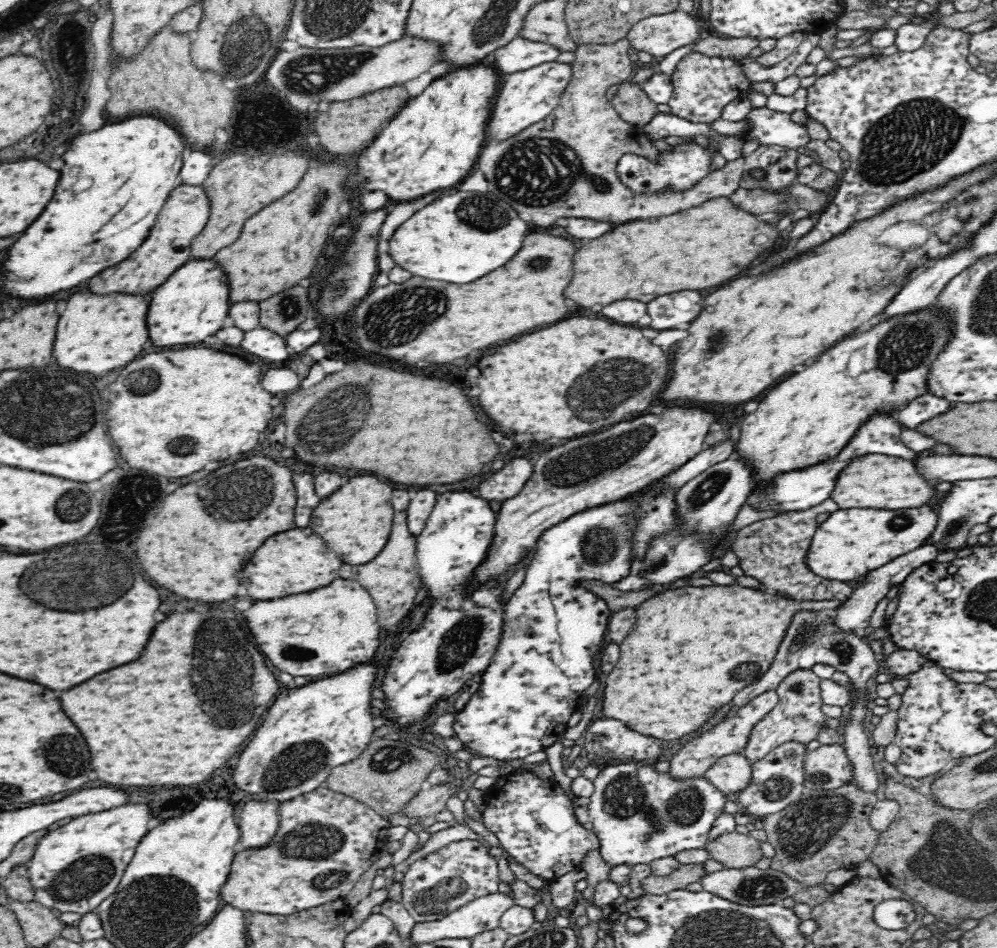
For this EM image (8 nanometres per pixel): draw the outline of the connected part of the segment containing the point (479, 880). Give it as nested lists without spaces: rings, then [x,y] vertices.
[[[472,837],[470,840],[451,842],[414,861],[400,880],[401,904],[415,923],[438,921],[482,896],[499,892],[500,882],[496,859]]]

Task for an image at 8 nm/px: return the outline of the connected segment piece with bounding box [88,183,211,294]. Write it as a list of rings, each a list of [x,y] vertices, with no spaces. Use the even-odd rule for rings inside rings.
[[[178,183],[174,187],[174,192],[170,192],[168,195],[168,200],[164,203],[164,208],[161,208],[144,244],[138,250],[134,250],[128,256],[128,260],[94,276],[88,284],[90,292],[94,292],[94,294],[110,294],[110,292],[140,294],[142,292],[144,294],[144,292],[150,292],[156,286],[164,284],[166,278],[174,270],[188,262],[190,244],[206,226],[210,216],[210,207],[211,200],[203,184],[194,186],[193,184]]]

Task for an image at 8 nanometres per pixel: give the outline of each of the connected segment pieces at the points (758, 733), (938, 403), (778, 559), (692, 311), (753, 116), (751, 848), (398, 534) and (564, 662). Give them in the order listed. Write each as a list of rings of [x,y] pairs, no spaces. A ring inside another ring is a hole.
[[[799,669],[786,676],[786,679],[775,688],[779,696],[778,704],[774,705],[774,708],[768,714],[765,714],[752,726],[746,748],[742,750],[742,754],[750,762],[764,758],[773,748],[788,742],[788,740],[803,742],[807,745],[810,740],[816,739],[820,728],[824,726],[824,720],[827,718],[820,711],[820,706],[823,704],[821,682],[822,680],[816,674],[813,674],[810,669]]]
[[[928,392],[924,396],[918,397],[908,408],[904,408],[896,418],[905,428],[914,429],[918,427],[918,424],[946,412],[948,408],[950,408],[948,401]]]
[[[826,500],[824,504],[818,504],[804,512],[787,512],[758,520],[738,530],[734,544],[731,544],[731,550],[739,558],[738,564],[748,576],[754,576],[757,580],[766,580],[766,586],[782,594],[788,594],[788,599],[800,602],[811,600],[842,602],[852,594],[851,585],[840,580],[822,580],[820,576],[814,576],[814,572],[810,572],[810,568],[804,562],[808,552],[808,540],[812,540],[818,528],[816,516],[834,510],[836,504],[832,504],[832,500]]]
[[[674,292],[670,296],[656,298],[648,304],[648,314],[652,318],[652,328],[672,330],[690,324],[698,312],[702,312],[704,298],[700,292]]]
[[[766,106],[754,107],[742,120],[746,129],[732,137],[740,139],[742,144],[754,141],[758,146],[772,146],[798,150],[810,141],[806,126],[790,119],[790,113],[774,111]]]
[[[737,831],[719,836],[706,844],[711,858],[721,862],[725,868],[746,868],[764,857],[760,842],[749,834]]]
[[[396,512],[394,514],[394,524],[392,524],[392,534],[386,544],[386,548],[370,562],[358,568],[352,568],[354,578],[372,594],[378,610],[378,622],[386,630],[396,630],[400,620],[408,614],[414,605],[416,592],[423,586],[423,580],[419,570],[416,570],[416,538],[408,532],[406,526],[406,512]]]
[[[634,493],[625,499],[579,512],[546,530],[538,540],[534,559],[526,569],[522,585],[504,606],[502,636],[489,668],[481,675],[477,692],[470,696],[462,710],[455,713],[456,718],[452,722],[456,738],[468,751],[474,750],[496,760],[522,759],[556,744],[566,732],[567,722],[580,708],[580,700],[596,676],[594,656],[600,652],[612,614],[604,600],[580,585],[576,587],[574,582],[590,578],[612,584],[631,574],[628,560],[632,560],[632,543],[629,541],[631,524],[628,512],[632,512],[630,500],[636,496]]]

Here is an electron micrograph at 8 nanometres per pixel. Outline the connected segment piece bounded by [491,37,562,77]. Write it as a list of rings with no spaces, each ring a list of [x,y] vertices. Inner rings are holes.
[[[514,37],[508,43],[491,55],[492,65],[504,77],[534,68],[538,64],[554,62],[562,52],[547,42],[532,42],[522,37]]]

